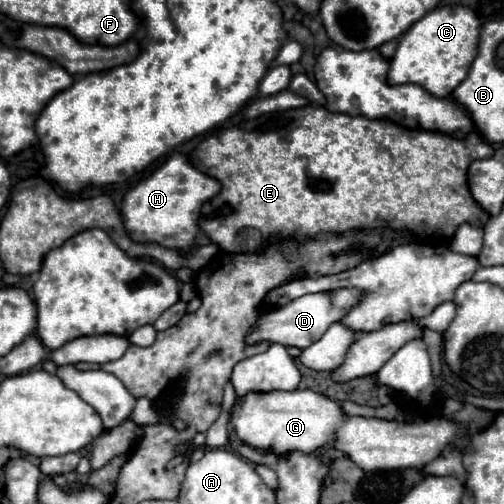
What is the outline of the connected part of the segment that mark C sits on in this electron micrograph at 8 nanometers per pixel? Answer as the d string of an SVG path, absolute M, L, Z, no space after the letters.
M445 5L429 11L401 39L389 67L389 83L421 83L425 91L433 91L445 99L467 77L479 41L479 19L463 5Z

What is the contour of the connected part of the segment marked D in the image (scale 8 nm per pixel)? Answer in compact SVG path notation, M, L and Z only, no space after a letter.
M339 289L339 291L331 291L331 293L303 295L303 297L295 299L293 303L287 303L285 307L261 313L257 323L249 329L245 343L255 345L261 341L269 341L269 343L281 343L285 347L305 349L307 345L315 343L327 331L329 325L337 323L359 301L359 295L361 293L357 289Z

